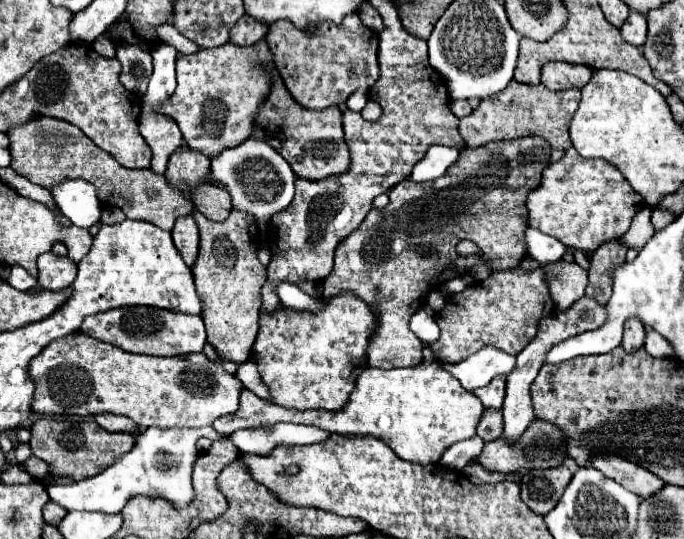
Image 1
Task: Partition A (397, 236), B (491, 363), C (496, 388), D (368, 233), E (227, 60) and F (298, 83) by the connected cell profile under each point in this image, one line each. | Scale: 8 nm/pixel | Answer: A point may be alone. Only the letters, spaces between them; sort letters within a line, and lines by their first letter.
A D
B
C
E
F

